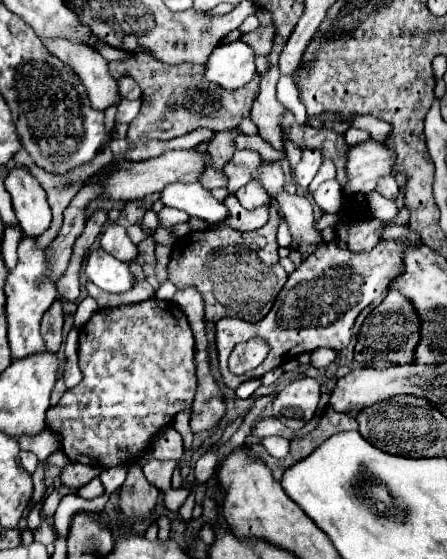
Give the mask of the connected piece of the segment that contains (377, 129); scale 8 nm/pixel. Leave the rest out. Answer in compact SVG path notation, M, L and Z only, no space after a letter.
M352 116L352 126L354 128L362 128L362 130L368 130L378 142L382 142L382 136L386 138L390 134L390 126L392 124L386 124L384 120L378 120L374 116Z

